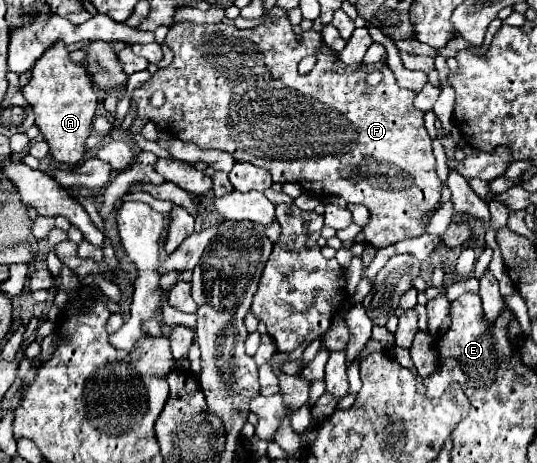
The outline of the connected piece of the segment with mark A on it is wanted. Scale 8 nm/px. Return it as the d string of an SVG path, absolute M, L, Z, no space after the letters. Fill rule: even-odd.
M57 43L51 49L47 49L31 73L33 73L33 79L23 87L23 95L35 111L35 117L37 117L35 123L49 145L49 153L57 163L75 167L83 161L87 153L85 141L91 135L91 123L93 123L95 109L99 103L97 93L93 91L93 83L89 85L89 75L85 73L85 67L69 59L65 43ZM59 97L63 97L65 101Z

